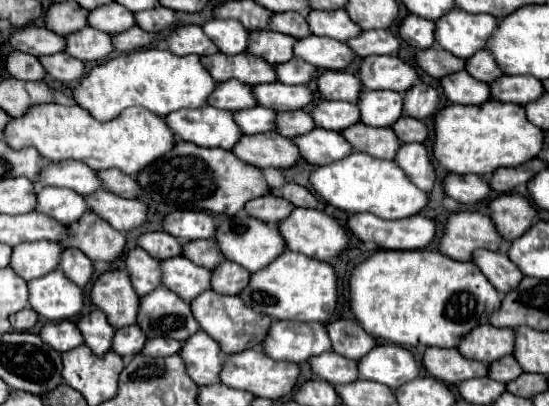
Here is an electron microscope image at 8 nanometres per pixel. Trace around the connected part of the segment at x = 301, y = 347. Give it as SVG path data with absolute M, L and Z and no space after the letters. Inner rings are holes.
M273 321L273 329L269 329L269 337L261 349L273 359L301 363L331 351L331 341L323 323Z

